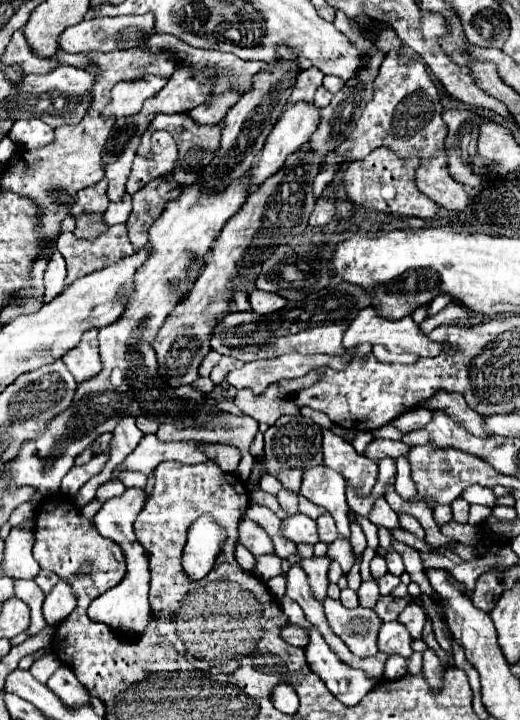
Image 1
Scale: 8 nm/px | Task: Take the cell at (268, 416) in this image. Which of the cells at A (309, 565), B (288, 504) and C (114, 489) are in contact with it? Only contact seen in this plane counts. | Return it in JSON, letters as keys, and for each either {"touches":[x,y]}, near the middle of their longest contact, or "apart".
{"A":"apart","B":"apart","C":"apart"}

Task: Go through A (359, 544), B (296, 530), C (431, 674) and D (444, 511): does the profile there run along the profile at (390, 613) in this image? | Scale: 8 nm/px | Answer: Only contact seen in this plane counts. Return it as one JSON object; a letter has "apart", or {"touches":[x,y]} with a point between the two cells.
{"A":"apart","B":"apart","C":"apart","D":"apart"}

